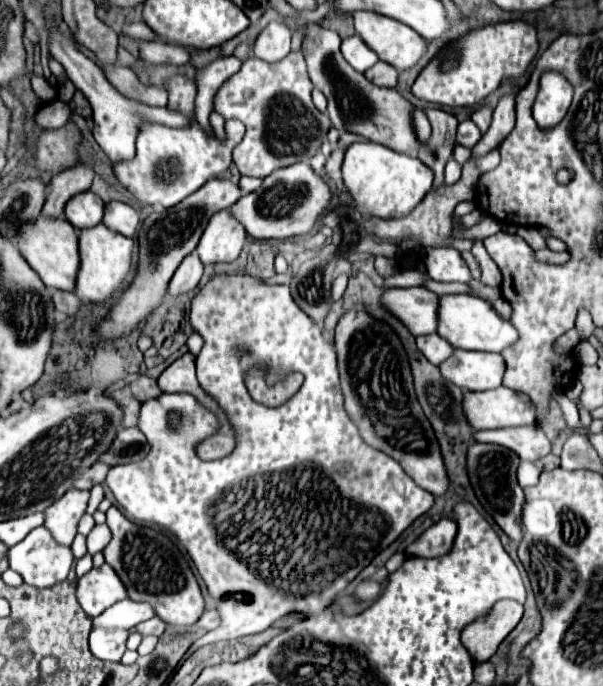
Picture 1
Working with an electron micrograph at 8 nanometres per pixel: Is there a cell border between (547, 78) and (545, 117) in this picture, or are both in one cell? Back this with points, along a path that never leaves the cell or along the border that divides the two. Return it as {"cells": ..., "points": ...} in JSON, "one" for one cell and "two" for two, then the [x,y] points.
{"cells":"one","points":[[553,102]]}

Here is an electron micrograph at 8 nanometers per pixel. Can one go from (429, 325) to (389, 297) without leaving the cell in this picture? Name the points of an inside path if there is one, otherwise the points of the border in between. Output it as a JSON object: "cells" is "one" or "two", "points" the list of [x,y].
{"cells":"one","points":[[413,306]]}

